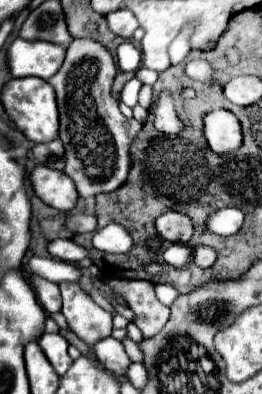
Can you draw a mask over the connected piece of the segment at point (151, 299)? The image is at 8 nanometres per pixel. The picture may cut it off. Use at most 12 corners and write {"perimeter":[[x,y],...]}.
{"perimeter":[[108,279],[135,313],[143,337],[157,335],[167,319],[151,281]]}

